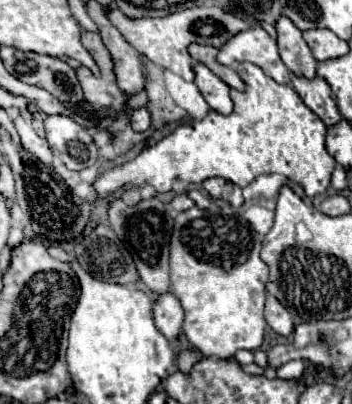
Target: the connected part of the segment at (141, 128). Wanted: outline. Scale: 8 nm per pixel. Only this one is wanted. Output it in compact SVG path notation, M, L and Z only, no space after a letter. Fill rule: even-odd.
M146 107L136 109L136 111L132 113L132 117L130 117L130 123L132 123L132 129L138 131L138 133L148 131L148 129L150 129L150 113L148 113L148 109L146 109Z

